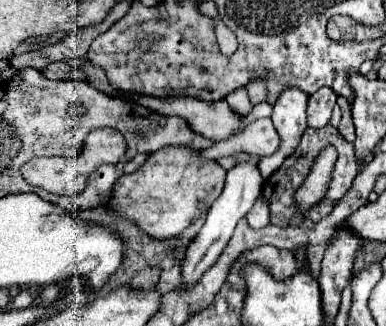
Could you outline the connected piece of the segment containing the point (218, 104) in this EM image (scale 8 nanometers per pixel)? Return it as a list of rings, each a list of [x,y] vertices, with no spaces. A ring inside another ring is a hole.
[[[131,93],[131,99],[161,115],[183,117],[197,135],[211,141],[227,139],[241,125],[241,117],[229,109],[225,99],[205,103],[193,97],[145,97],[141,93]]]

